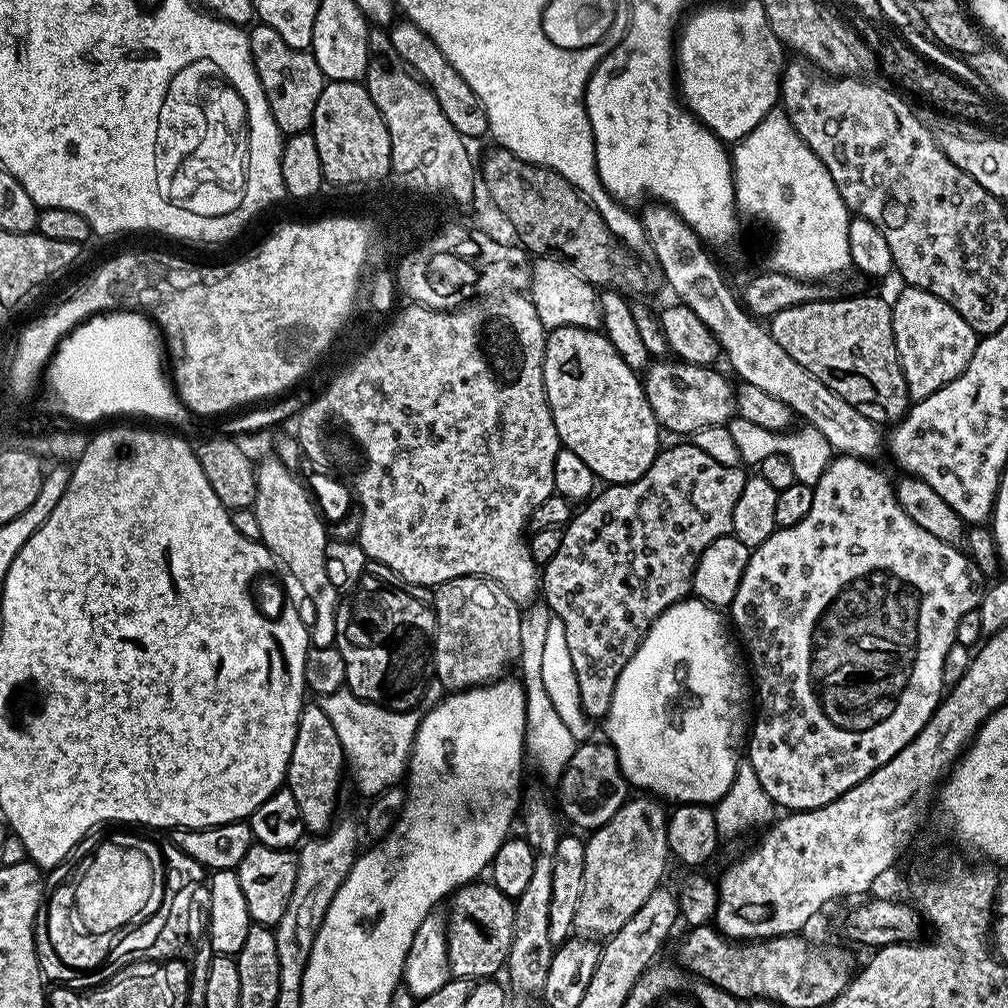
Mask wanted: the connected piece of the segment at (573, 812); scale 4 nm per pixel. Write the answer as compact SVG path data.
M589 740L579 743L558 781L561 813L576 826L593 832L601 828L617 813L628 798L628 783L621 774L617 752L607 741Z

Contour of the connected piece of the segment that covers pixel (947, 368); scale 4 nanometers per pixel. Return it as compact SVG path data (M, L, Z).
M904 286L901 289L896 300L891 301L894 342L906 378L909 397L913 401L917 401L934 394L934 390L954 382L954 378L958 378L958 374L962 374L966 370L966 366L976 349L978 334L968 325L966 318L962 318L962 314L958 314L958 310L954 310L949 304L942 302L942 298L938 298L921 288Z

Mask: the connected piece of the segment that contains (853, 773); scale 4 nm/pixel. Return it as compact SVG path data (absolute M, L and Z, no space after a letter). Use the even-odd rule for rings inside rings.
M843 454L831 459L812 489L814 502L810 502L810 514L806 514L806 518L794 526L777 528L774 534L770 534L770 538L766 538L766 542L749 551L742 582L738 582L738 590L730 605L730 620L738 636L740 631L739 639L745 640L742 648L758 689L758 715L746 740L746 760L752 764L773 805L780 807L781 804L784 810L792 812L824 808L834 802L846 794L846 790L858 786L858 782L874 774L874 770L890 762L890 758L894 758L894 754L905 748L918 734L918 730L926 726L932 711L946 692L942 662L946 662L950 646L957 643L959 619L967 611L978 608L982 595L980 583L985 583L986 580L957 545L947 544L926 534L918 522L910 519L906 510L900 508L893 481L888 481L887 474L872 464L875 463Z

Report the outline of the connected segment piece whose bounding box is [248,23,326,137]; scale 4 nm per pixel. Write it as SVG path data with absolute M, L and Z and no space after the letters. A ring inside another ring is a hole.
M257 23L248 32L248 45L272 117L281 133L290 137L299 132L309 131L314 118L314 106L318 106L318 94L322 94L326 83L324 71L312 57L311 51L286 46L286 42L282 42L281 36L278 35L278 30L262 23Z

